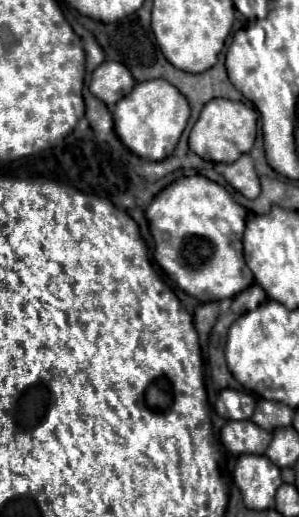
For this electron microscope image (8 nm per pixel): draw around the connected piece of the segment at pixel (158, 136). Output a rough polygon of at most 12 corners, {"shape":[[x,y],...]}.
{"shape":[[165,79],[137,83],[115,111],[141,159],[173,153],[189,101]]}

